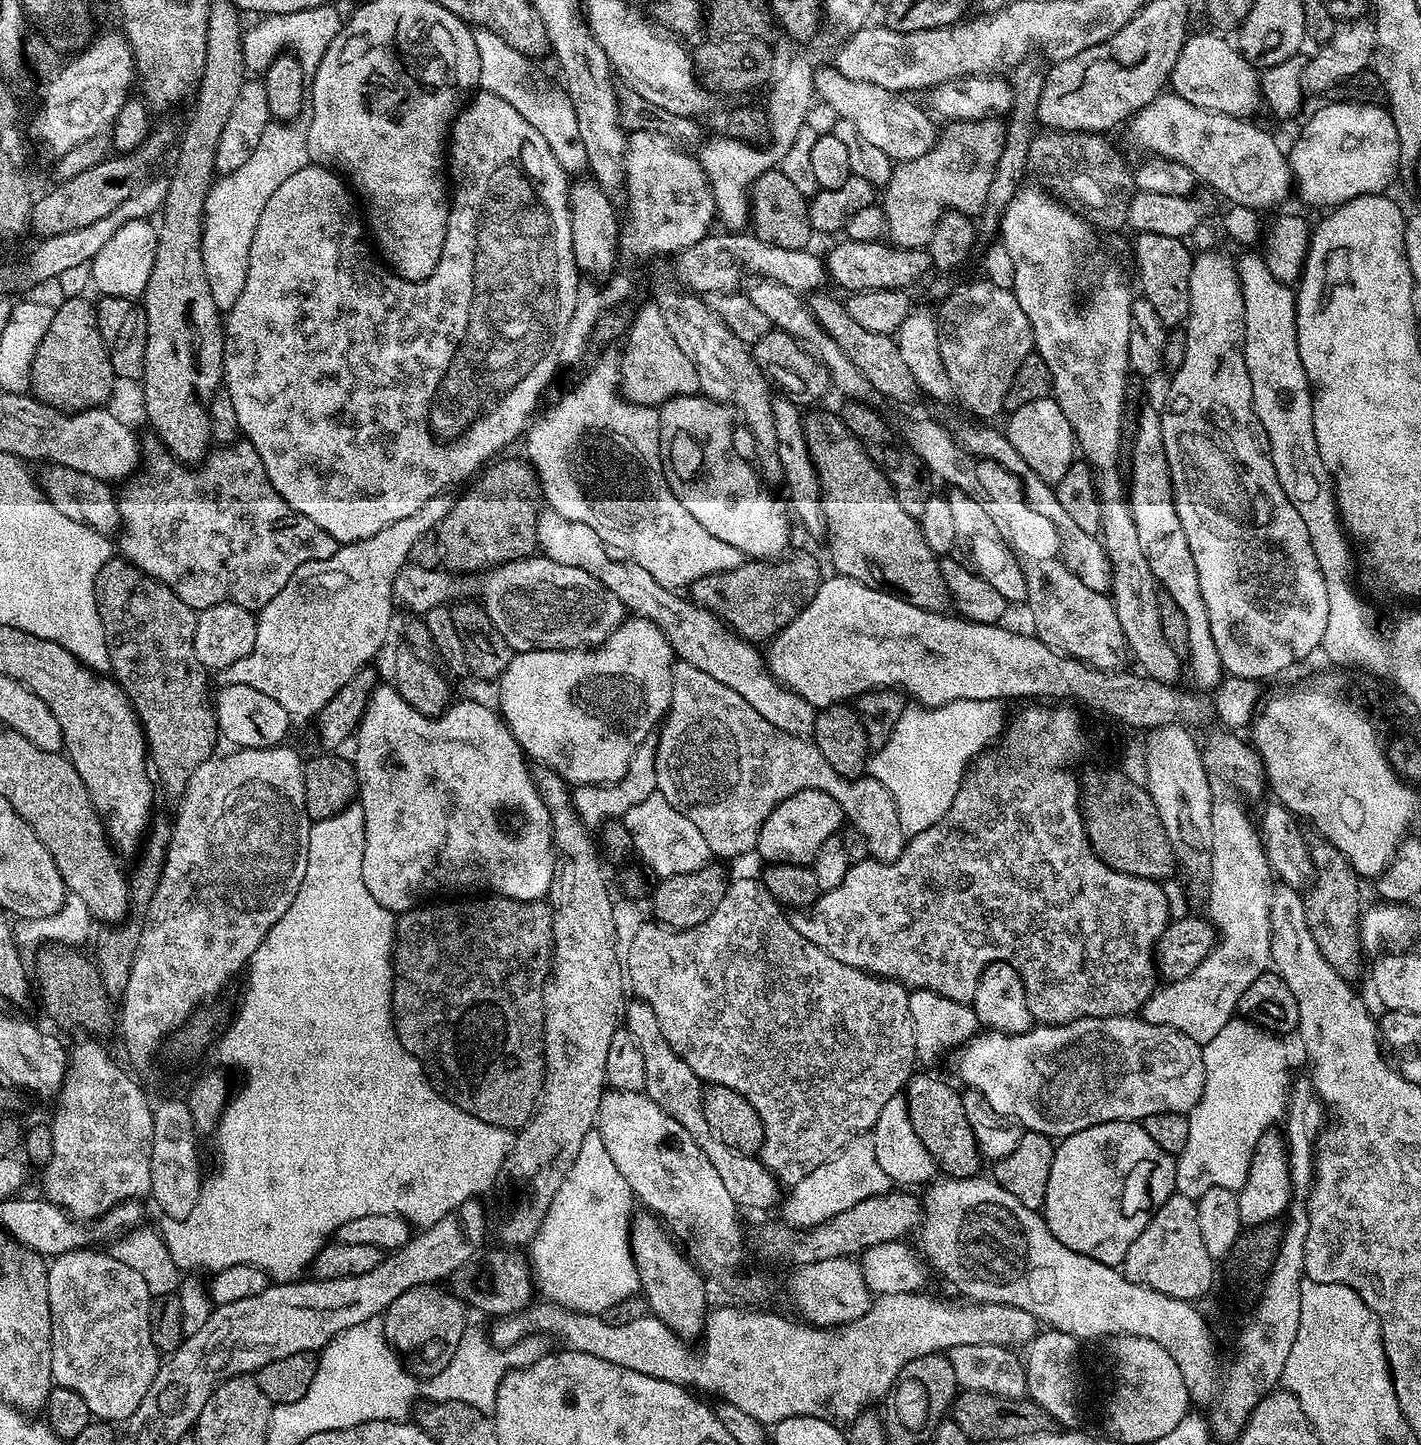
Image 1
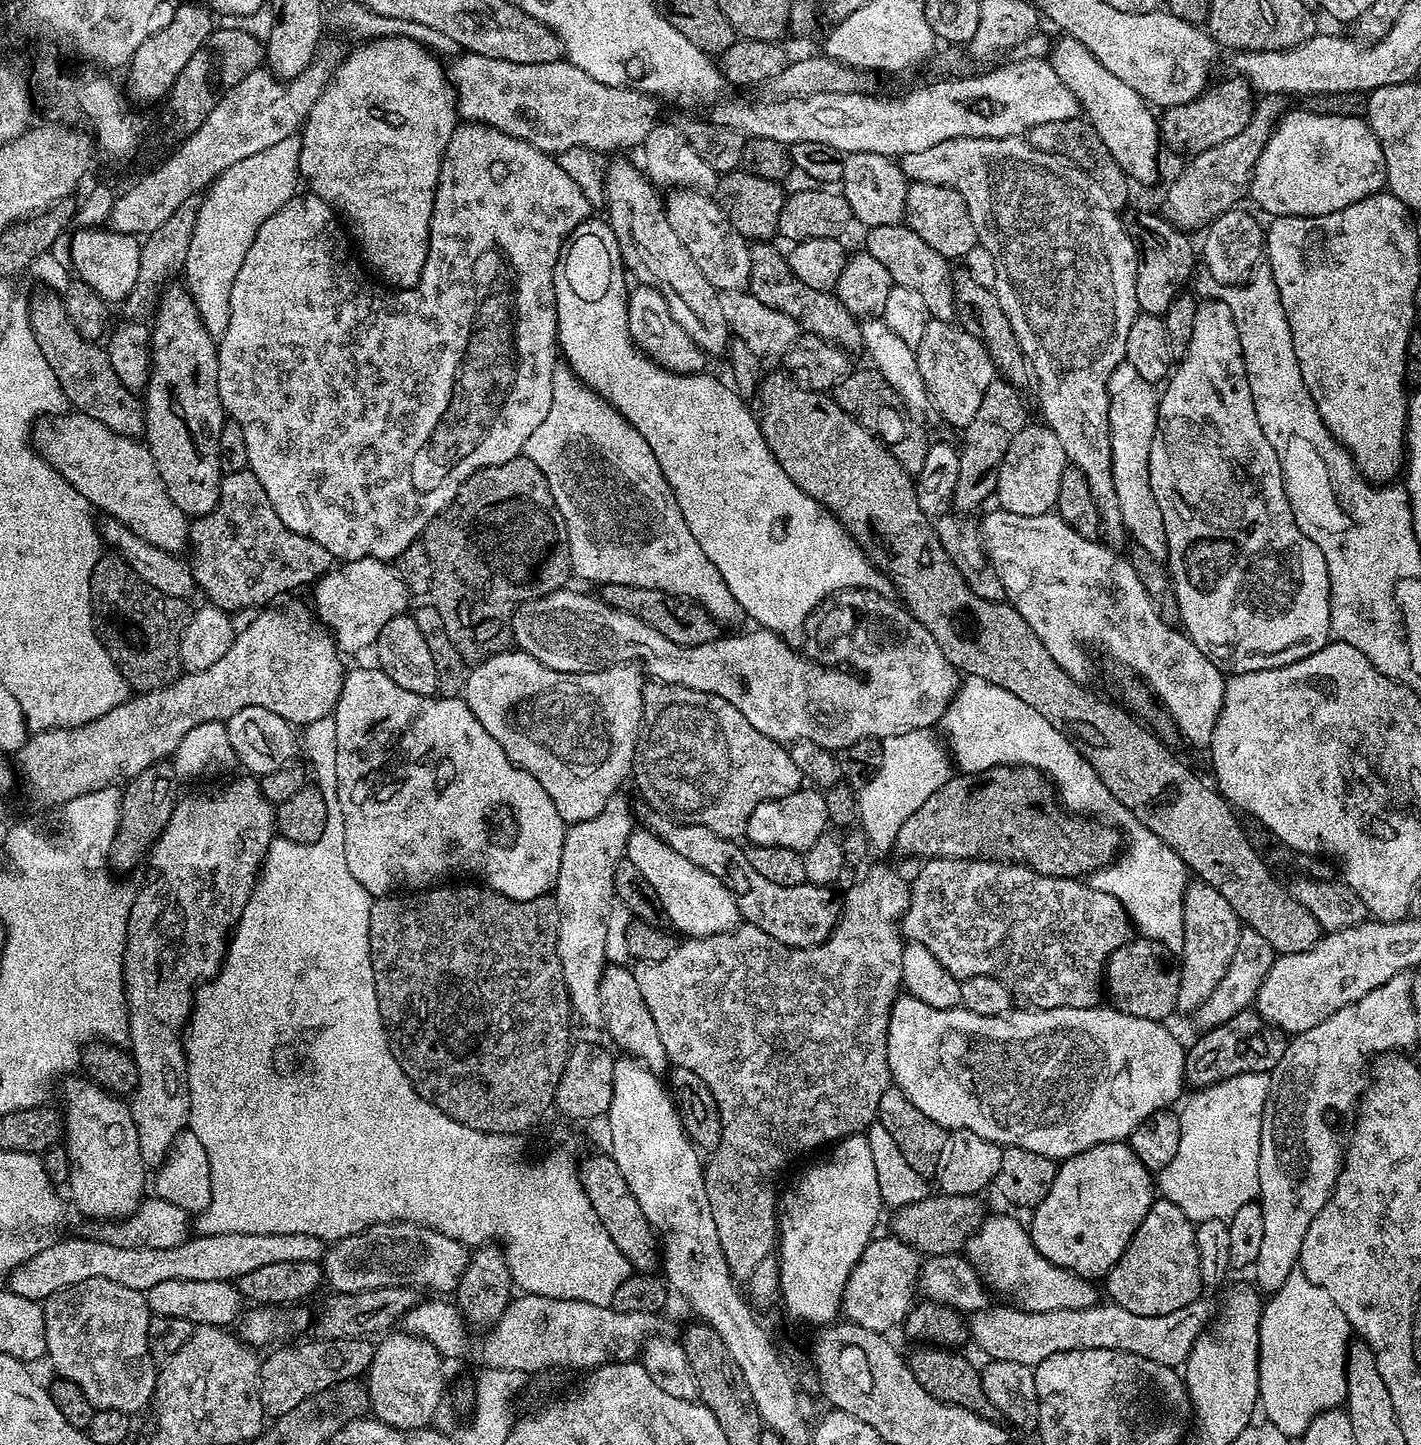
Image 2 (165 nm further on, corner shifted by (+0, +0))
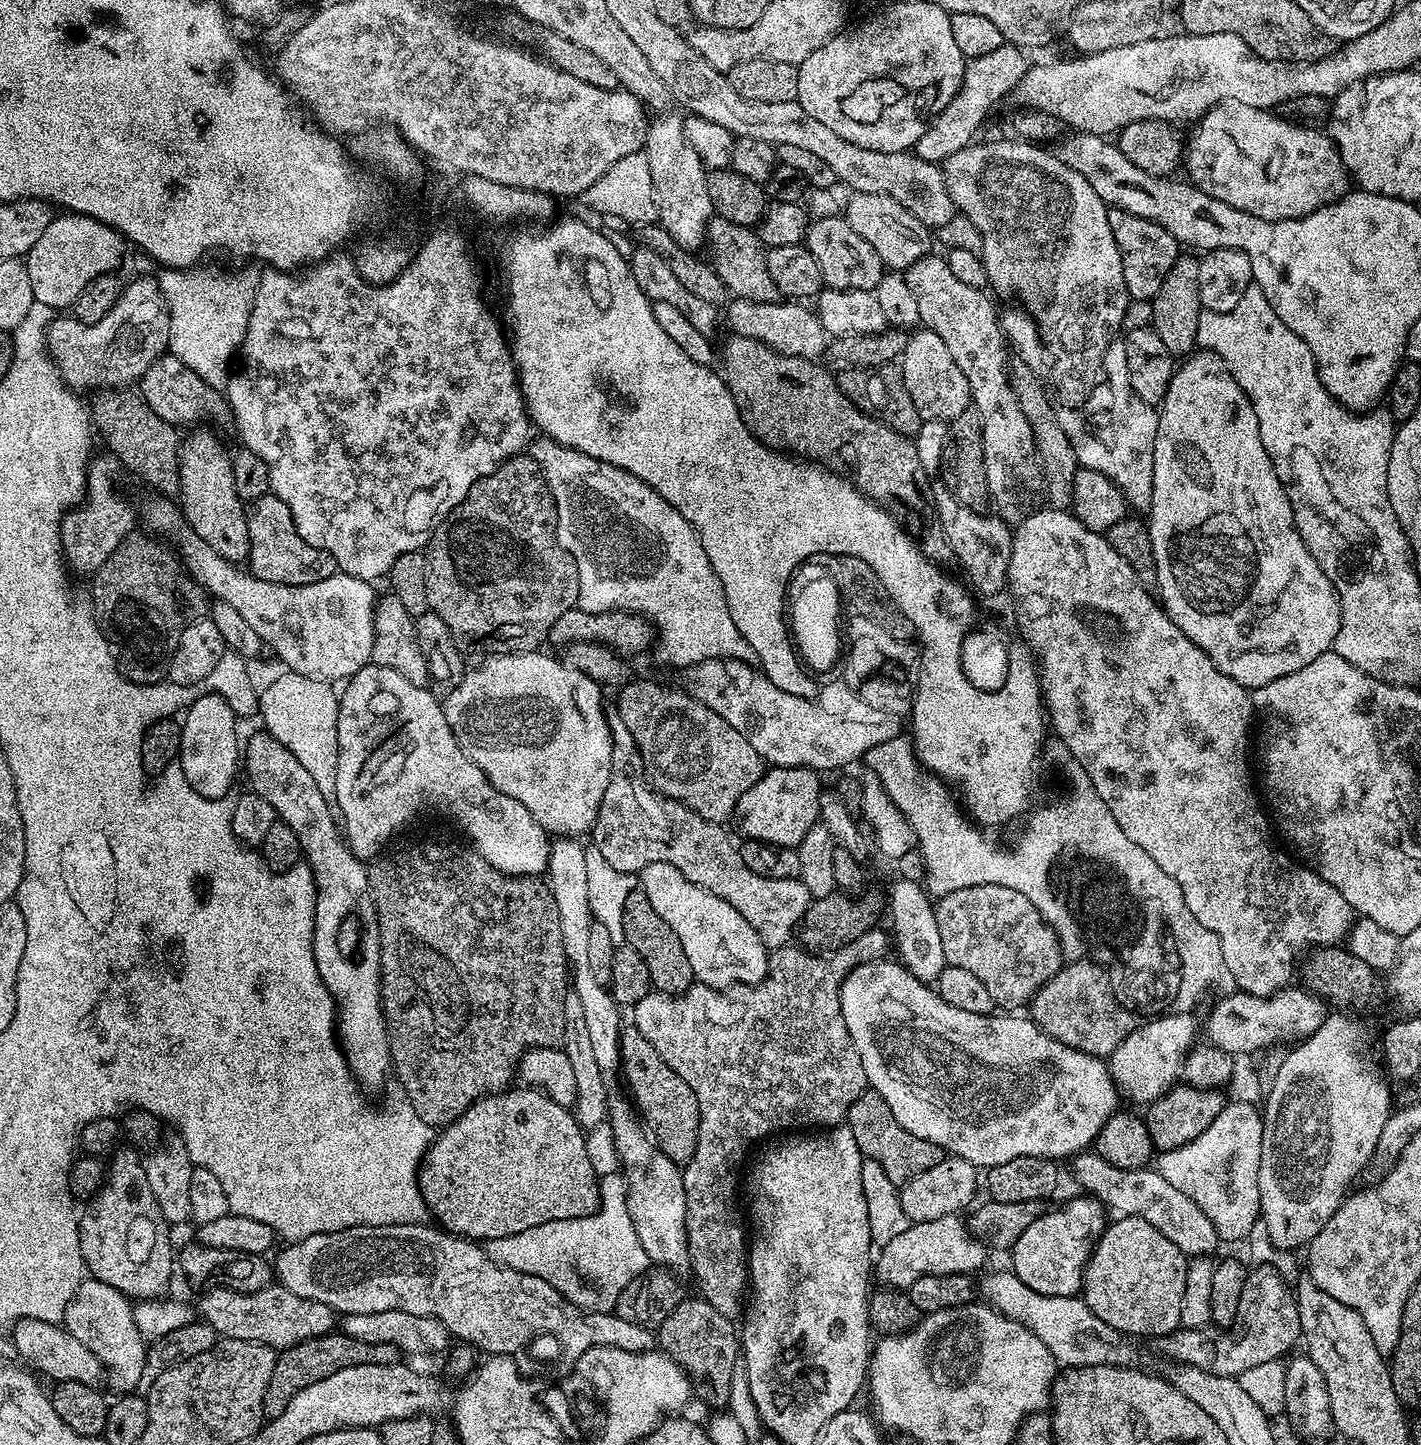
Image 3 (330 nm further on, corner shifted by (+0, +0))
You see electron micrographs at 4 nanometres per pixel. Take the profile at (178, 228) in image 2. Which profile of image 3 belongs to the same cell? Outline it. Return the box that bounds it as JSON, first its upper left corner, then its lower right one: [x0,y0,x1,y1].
[48,276,170,390]

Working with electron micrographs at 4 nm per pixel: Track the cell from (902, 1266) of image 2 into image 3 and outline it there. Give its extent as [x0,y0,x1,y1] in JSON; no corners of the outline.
[878,1215,984,1290]

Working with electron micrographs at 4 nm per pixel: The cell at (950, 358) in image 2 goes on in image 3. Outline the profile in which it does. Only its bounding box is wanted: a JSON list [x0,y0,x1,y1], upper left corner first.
[898,330,970,422]

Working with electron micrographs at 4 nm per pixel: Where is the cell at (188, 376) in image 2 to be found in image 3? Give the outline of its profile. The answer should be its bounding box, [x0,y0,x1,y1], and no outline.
[178,432,250,562]

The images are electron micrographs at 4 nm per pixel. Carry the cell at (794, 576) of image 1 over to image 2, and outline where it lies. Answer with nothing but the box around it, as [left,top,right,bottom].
[598,584,722,646]

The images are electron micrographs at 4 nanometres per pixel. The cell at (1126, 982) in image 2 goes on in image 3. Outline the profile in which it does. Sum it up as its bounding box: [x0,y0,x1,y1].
[1030,959,1138,1057]

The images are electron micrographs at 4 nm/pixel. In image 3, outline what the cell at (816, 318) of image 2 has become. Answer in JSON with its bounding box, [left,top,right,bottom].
[706,215,781,302]

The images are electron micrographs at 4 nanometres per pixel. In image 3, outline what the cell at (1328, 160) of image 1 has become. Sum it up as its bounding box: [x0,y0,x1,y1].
[1182,104,1350,220]

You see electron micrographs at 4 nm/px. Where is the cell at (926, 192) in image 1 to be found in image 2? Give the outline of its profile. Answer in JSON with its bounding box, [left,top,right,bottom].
[904,182,978,262]

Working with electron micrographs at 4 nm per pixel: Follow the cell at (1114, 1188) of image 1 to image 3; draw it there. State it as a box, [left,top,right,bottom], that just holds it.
[1010,1195,1106,1296]

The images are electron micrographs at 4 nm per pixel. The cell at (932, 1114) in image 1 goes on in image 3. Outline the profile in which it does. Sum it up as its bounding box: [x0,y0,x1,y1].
[846,1090,946,1186]

